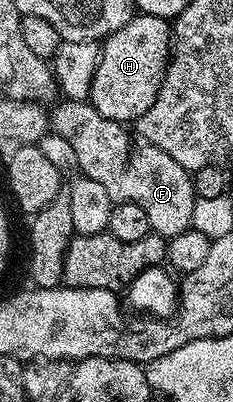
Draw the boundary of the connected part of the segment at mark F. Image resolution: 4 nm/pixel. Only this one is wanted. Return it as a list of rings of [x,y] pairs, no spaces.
[[[65,99],[51,111],[51,127],[59,137],[67,137],[75,157],[79,157],[82,176],[99,181],[107,189],[113,201],[134,203],[147,213],[152,234],[162,235],[166,241],[190,230],[197,194],[193,191],[190,171],[175,157],[167,157],[163,149],[152,145],[140,145],[129,155],[129,135],[124,126],[99,113],[92,103],[83,99]]]

